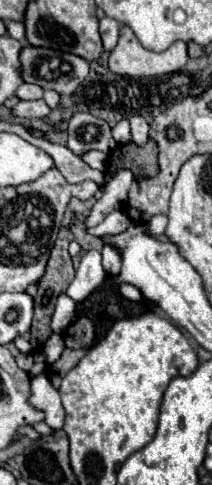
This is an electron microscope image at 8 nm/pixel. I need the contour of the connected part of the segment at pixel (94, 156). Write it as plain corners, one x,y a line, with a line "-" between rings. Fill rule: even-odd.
90,150
88,154
80,154
80,158
82,158
90,168
96,168
96,170
100,170
100,172
106,170
106,154
104,154
104,152

